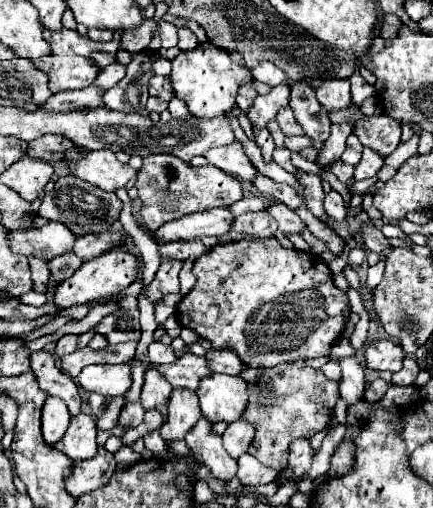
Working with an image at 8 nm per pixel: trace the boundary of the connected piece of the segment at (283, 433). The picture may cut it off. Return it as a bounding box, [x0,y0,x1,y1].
[241,363,337,471]

